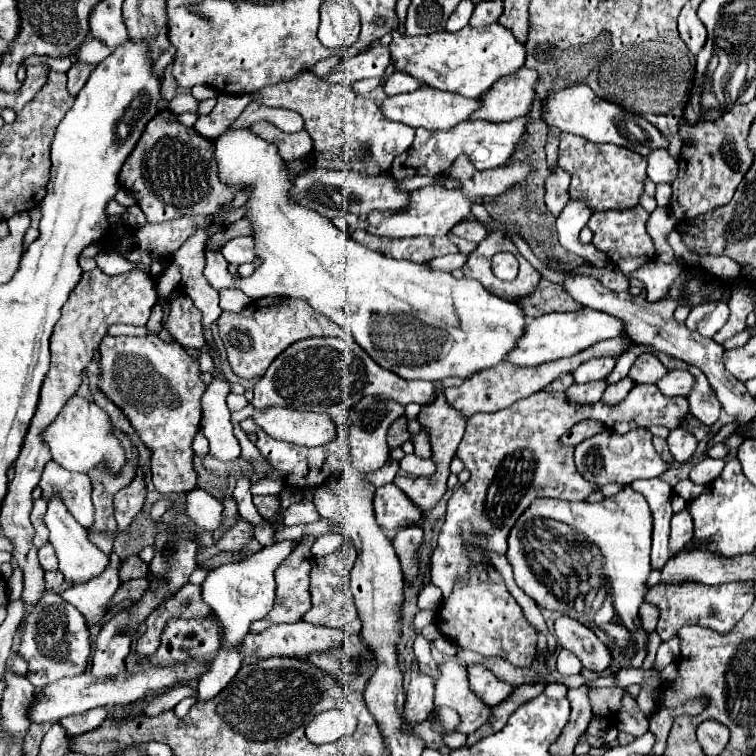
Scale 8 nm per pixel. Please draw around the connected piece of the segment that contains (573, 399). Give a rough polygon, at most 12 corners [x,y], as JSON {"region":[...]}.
{"region":[[605,381],[577,385],[565,395],[569,403],[597,403],[605,391]]}

